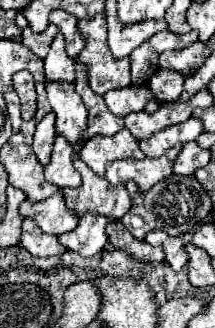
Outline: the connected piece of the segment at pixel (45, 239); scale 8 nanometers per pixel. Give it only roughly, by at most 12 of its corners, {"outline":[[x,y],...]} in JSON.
{"outline":[[32,218],[22,224],[20,244],[34,256],[64,254],[58,236],[46,234]]}

